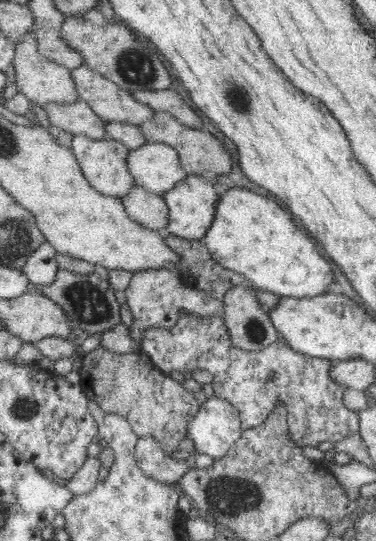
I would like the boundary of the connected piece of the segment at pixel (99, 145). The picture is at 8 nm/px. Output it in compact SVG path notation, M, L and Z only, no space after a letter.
M75 135L70 143L70 148L85 181L98 193L106 196L125 196L132 186L136 186L134 178L129 174L125 165L125 158L129 149L119 141L104 137L93 140L85 135Z

